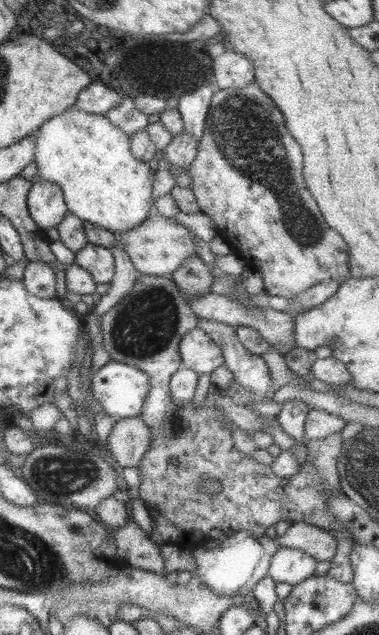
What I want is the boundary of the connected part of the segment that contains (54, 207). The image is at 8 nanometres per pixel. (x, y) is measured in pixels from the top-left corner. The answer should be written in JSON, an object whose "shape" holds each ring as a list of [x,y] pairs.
{"shape":[[[37,177],[28,192],[27,209],[32,220],[45,230],[58,226],[69,212],[61,186]]]}

